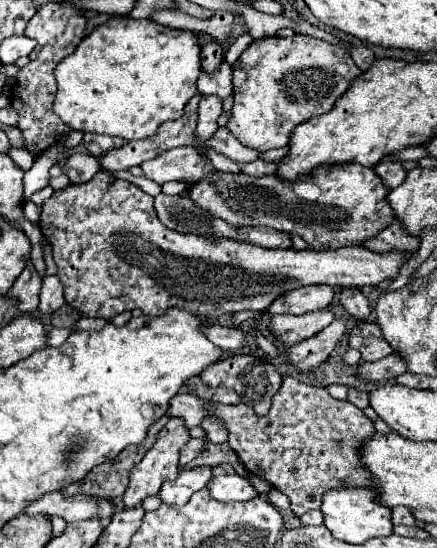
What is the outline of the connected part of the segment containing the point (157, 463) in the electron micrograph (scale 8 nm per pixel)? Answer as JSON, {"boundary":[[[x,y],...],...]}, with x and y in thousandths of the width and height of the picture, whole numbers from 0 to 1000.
{"boundary":[[[389,763],[380,770],[380,777],[366,785],[352,814],[334,825],[334,832],[325,836],[325,843],[316,843],[316,850],[307,850],[307,858],[297,861],[297,880],[284,901],[284,923],[288,927],[307,927],[316,923],[334,905],[352,905],[362,901],[366,887],[384,876],[398,876],[407,865],[407,825],[412,818],[435,803],[435,792],[421,777],[421,770],[412,763]]]}

